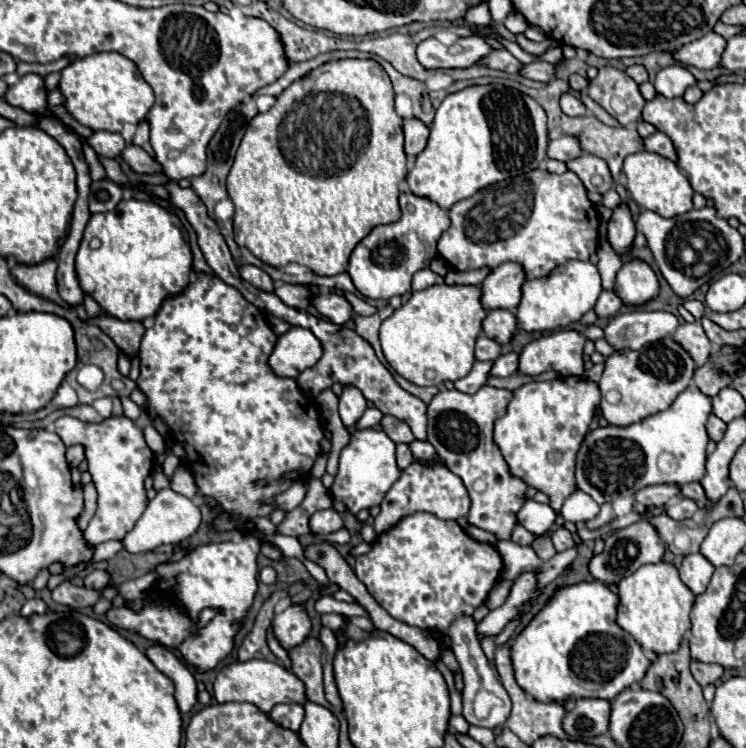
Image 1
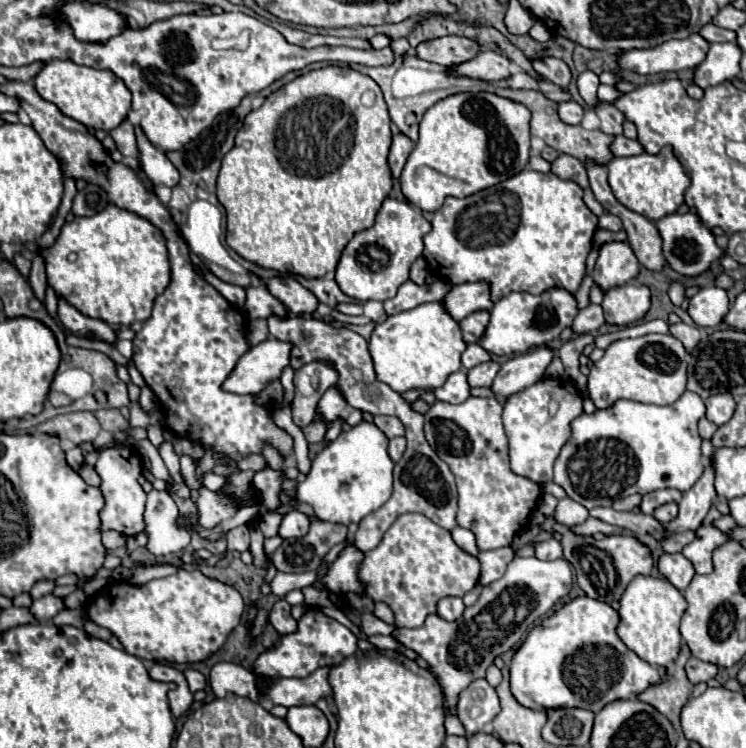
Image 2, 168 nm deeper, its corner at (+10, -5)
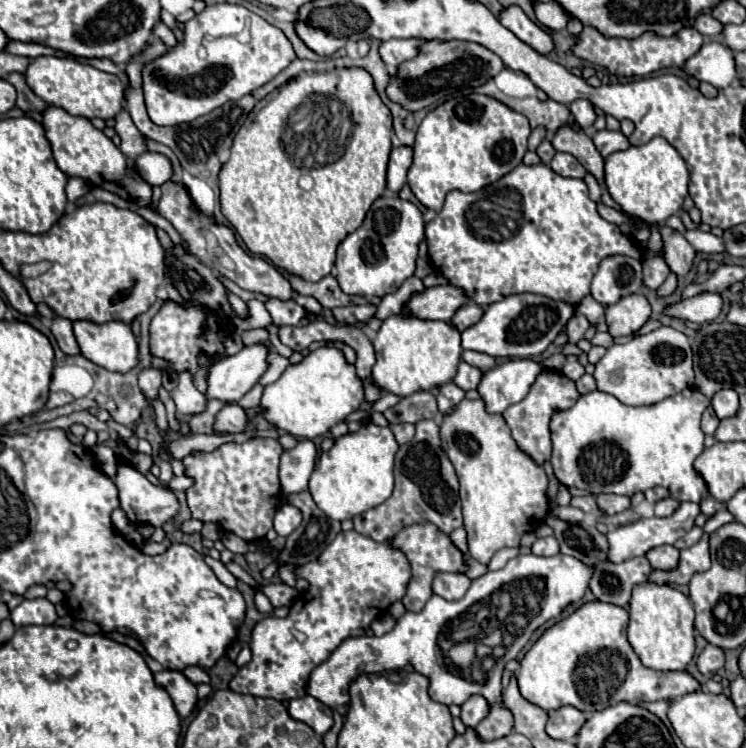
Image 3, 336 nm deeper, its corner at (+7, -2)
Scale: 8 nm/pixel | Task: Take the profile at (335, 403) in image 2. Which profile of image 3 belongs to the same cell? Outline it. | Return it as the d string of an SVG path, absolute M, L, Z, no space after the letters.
M319 346L303 356L301 362L289 364L287 370L281 374L281 378L269 386L265 386L263 398L259 406L263 408L263 418L273 424L279 430L285 430L291 436L301 438L317 438L317 434L329 432L331 426L343 422L351 412L359 410L359 406L365 402L363 396L363 382L355 374L355 366L345 360L345 354L335 346Z

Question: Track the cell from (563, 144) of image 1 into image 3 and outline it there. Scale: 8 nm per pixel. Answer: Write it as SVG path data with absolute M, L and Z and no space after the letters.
M547 138L539 144L539 148L537 148L537 156L541 158L541 162L543 162L543 164L549 164L549 162L551 162L551 158L555 156L555 150L553 150L553 146L551 146L551 142L549 142Z

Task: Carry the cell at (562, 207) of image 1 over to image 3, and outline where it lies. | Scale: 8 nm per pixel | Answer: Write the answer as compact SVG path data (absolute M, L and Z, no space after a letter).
M521 164L479 192L465 194L451 190L435 220L427 224L425 236L435 270L441 272L451 286L461 288L475 304L493 304L509 294L531 292L577 306L581 298L589 294L591 278L603 258L619 254L643 260L643 248L633 242L631 236L625 236L617 224L599 216L583 180L563 178L545 164Z

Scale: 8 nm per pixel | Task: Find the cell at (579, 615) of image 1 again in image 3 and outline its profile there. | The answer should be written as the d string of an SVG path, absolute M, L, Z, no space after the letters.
M599 600L583 604L571 616L545 630L545 634L525 654L525 658L521 660L521 668L517 672L521 694L535 706L543 708L545 712L559 710L561 706L567 704L575 706L581 712L597 712L615 706L619 702L675 700L679 696L697 692L701 688L701 684L689 672L657 672L645 668L627 640L627 624L629 624L629 612L621 606L599 602Z

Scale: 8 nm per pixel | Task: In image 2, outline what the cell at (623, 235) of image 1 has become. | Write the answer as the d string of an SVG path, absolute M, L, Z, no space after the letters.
M610 241L600 247L594 267L594 283L604 291L624 285L638 275L638 259L626 241Z

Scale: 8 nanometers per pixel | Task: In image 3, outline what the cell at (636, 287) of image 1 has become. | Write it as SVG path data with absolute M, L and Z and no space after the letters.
M631 294L605 308L605 320L613 338L635 334L651 316L651 306L643 294Z

